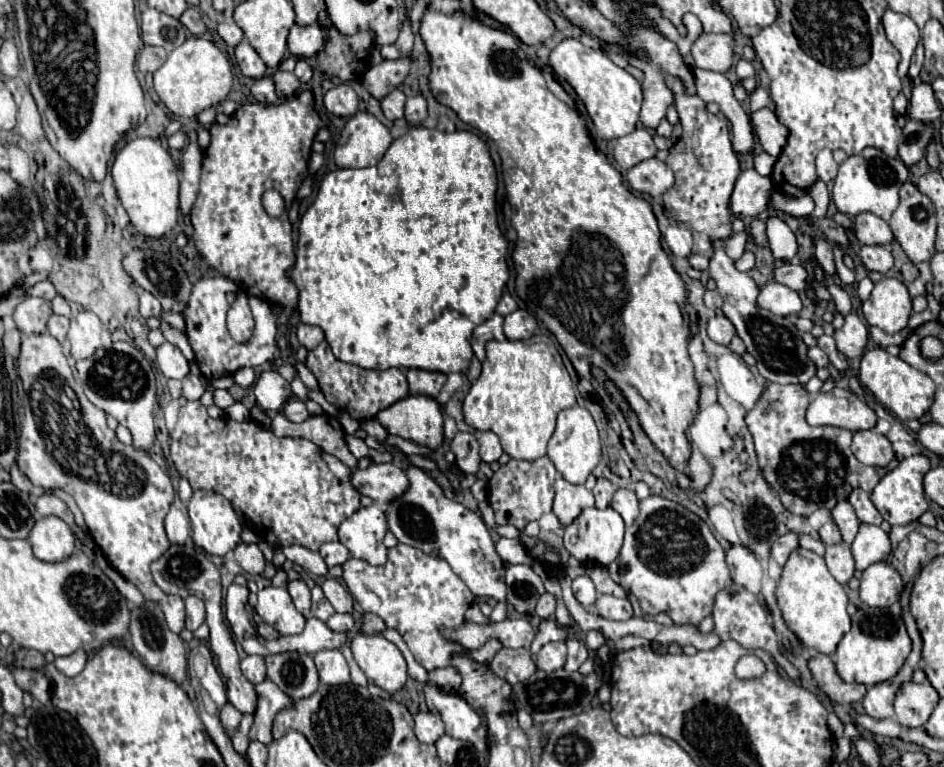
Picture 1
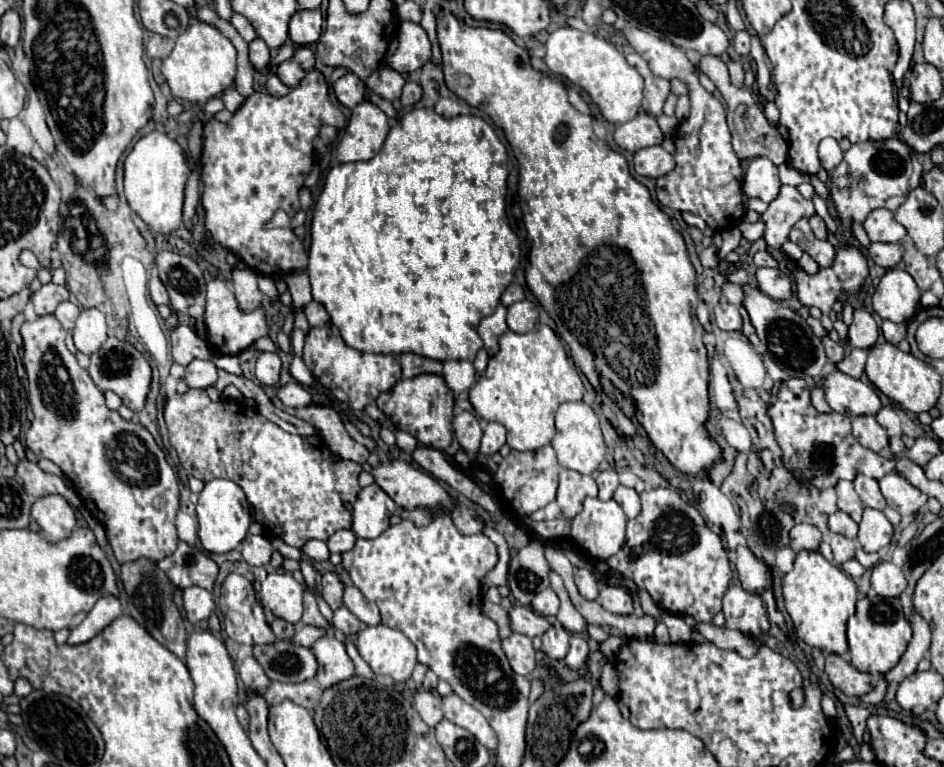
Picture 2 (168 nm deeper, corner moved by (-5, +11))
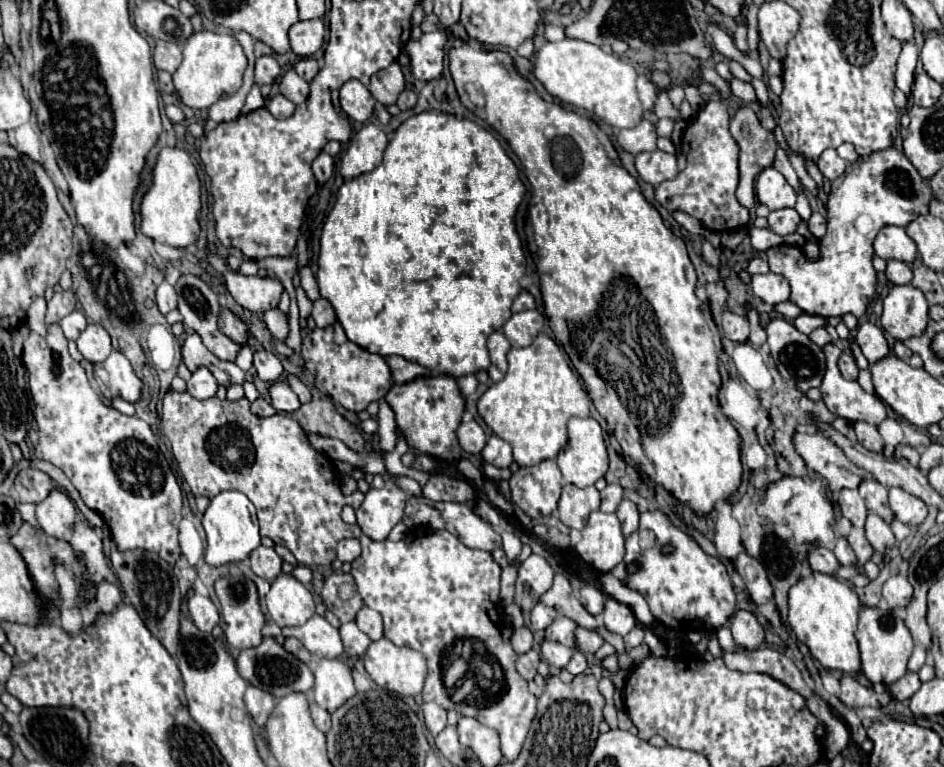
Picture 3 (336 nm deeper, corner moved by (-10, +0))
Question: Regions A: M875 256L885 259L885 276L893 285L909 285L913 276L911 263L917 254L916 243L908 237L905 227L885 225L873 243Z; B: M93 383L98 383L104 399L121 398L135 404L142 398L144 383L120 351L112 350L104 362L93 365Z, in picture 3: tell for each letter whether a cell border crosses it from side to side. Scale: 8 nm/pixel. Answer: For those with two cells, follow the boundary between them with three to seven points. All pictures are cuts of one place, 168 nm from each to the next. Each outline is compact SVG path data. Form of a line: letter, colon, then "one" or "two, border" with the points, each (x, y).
A: two, border (886, 261), (890, 258), (895, 258), (910, 264)
B: one

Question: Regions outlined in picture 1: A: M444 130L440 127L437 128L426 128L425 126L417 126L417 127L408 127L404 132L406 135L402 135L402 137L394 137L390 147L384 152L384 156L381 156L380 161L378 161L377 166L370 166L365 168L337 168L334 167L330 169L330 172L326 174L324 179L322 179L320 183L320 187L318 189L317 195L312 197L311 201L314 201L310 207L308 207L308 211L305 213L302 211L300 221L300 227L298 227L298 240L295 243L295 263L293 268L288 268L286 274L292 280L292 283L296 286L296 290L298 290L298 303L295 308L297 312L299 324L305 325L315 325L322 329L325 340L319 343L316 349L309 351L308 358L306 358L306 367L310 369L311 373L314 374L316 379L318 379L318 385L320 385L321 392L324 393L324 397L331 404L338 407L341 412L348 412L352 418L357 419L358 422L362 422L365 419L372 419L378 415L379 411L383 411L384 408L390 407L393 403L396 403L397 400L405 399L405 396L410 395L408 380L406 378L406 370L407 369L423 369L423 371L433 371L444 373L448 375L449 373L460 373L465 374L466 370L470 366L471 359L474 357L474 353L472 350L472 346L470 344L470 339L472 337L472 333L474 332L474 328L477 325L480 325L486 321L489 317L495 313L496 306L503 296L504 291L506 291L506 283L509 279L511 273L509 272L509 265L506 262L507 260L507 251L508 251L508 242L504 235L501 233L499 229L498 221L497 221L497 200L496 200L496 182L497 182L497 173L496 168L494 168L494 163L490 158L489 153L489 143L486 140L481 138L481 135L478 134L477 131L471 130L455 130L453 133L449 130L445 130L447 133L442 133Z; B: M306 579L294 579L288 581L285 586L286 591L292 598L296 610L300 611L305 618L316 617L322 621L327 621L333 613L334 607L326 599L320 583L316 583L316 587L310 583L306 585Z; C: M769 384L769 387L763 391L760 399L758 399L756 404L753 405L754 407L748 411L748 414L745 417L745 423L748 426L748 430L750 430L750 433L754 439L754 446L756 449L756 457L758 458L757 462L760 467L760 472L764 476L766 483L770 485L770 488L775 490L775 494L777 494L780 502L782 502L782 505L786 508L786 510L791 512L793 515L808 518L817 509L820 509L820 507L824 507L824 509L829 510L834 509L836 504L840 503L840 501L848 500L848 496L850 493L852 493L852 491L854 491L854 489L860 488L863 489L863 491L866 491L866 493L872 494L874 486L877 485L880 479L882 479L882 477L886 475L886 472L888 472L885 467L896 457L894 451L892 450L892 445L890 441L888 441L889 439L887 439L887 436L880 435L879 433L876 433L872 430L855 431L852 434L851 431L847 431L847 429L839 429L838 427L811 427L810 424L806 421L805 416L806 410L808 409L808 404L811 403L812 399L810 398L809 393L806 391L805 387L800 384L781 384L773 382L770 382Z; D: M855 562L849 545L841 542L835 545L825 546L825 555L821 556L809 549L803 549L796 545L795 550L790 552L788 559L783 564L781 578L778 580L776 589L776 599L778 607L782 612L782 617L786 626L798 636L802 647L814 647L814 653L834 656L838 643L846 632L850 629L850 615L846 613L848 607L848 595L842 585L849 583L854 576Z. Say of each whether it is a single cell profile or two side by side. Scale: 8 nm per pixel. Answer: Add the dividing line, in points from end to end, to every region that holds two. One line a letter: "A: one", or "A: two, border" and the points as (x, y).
A: two, border (325, 339), (331, 352), (340, 360), (364, 368), (381, 370), (396, 367), (405, 371)
B: two, border (310, 585), (309, 612), (311, 615)
C: two, border (853, 434), (850, 443), (851, 452), (864, 464), (882, 466), (884, 468)
D: two, border (824, 556), (823, 558), (829, 573), (841, 585)

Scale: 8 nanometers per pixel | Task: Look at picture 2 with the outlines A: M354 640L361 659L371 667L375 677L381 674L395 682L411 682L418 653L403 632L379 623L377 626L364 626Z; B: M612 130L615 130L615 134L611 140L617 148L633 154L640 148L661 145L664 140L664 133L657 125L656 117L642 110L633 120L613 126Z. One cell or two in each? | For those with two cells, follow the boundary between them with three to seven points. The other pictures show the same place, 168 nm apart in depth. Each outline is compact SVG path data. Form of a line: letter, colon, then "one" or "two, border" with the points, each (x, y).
A: one
B: one

